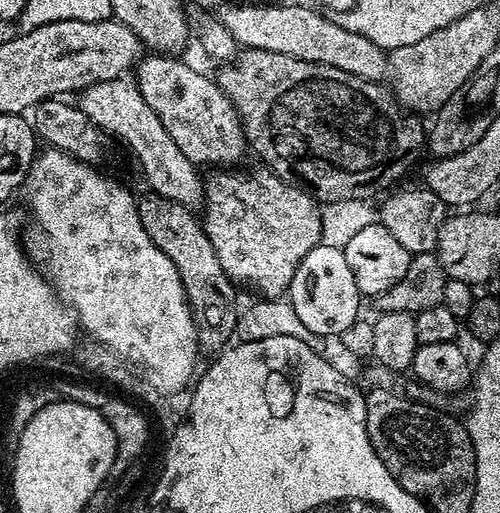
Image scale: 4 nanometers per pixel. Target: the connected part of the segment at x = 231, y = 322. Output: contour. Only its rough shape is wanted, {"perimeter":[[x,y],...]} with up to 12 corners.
{"perimeter":[[164,202],[153,240],[176,261],[201,349],[233,339],[233,281],[187,204]]}

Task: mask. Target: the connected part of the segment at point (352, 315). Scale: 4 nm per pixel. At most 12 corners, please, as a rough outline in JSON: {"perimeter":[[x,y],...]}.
{"perimeter":[[317,244],[287,295],[318,338],[361,315],[362,294],[339,247]]}

